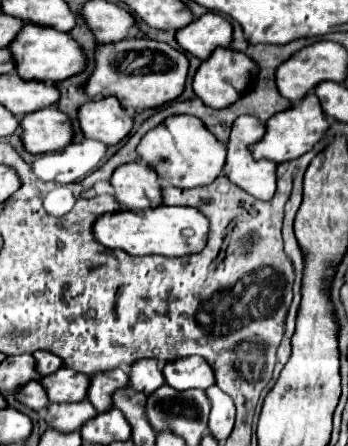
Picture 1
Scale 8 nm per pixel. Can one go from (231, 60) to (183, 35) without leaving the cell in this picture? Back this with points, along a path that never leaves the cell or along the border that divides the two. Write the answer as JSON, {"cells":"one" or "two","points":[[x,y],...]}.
{"cells":"two","points":[[203,61],[207,60],[210,57],[210,54],[212,54],[212,52],[214,52],[216,48],[229,47]]}

